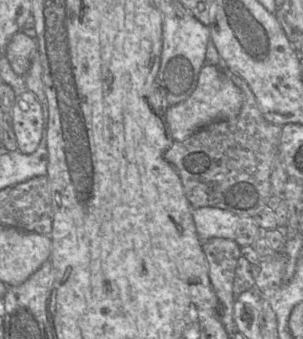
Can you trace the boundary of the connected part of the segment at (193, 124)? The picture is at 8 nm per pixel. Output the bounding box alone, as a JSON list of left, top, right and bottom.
[166,64,241,141]

